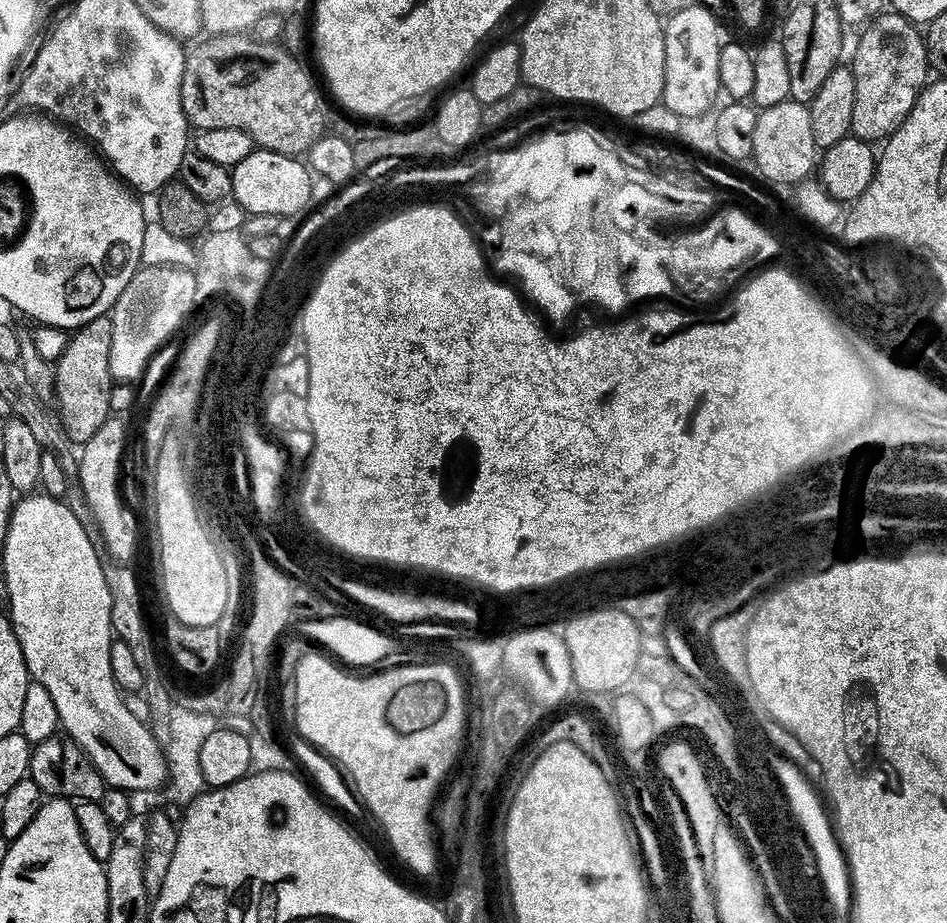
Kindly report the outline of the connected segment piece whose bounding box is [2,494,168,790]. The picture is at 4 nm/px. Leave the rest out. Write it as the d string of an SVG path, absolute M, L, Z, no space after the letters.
M28 494L24 501L17 503L13 507L11 520L9 522L8 536L2 545L4 551L4 584L8 587L8 604L10 609L10 619L12 628L16 632L16 636L20 639L22 646L22 654L26 658L26 666L28 667L29 677L35 683L46 686L46 690L50 690L50 698L54 698L54 706L58 706L58 714L60 715L60 723L63 731L69 732L71 739L79 744L80 749L87 752L89 760L95 766L97 772L104 780L105 785L109 789L125 789L132 788L156 788L161 787L162 782L168 779L168 761L165 759L165 749L162 747L161 741L157 734L152 731L151 727L143 724L133 714L127 710L126 702L122 695L122 689L116 683L114 674L112 673L112 645L114 643L114 631L112 626L111 608L113 600L113 591L107 584L108 573L106 565L100 561L100 556L96 553L96 544L88 537L88 532L84 529L84 524L67 508L63 499L56 499L45 494L32 496L36 494Z

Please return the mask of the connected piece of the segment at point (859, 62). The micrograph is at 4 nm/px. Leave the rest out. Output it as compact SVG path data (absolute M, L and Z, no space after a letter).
M881 14L863 29L864 37L856 48L856 61L851 68L857 78L857 101L854 105L854 118L851 135L869 142L887 141L892 133L898 131L904 120L912 113L920 93L929 87L930 57L925 37L921 29L906 17L899 14Z

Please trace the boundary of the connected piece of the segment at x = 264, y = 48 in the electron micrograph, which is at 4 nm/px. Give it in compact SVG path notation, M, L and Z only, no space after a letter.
M237 34L212 36L205 44L199 44L187 53L182 82L182 106L193 129L209 132L215 128L241 128L252 135L261 149L294 157L307 153L325 135L328 104L315 78L279 43L263 45L250 34Z

